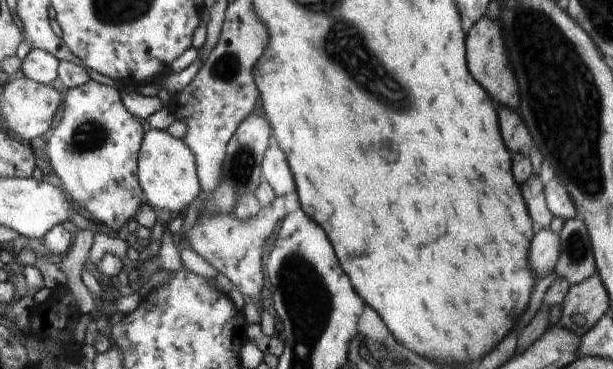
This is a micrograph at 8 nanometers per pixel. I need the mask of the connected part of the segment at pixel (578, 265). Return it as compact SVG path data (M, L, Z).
M577 216L567 220L559 235L559 258L554 269L557 278L565 278L571 286L591 278L595 272L596 261L587 228Z

